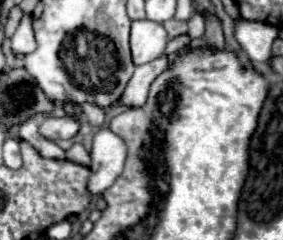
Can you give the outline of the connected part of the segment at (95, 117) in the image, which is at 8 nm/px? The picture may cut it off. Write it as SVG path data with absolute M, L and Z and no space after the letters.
M84 104L82 106L82 112L84 112L84 118L92 124L92 126L104 126L104 118L106 118L106 114L104 114L104 110L102 108L98 108L96 104Z

